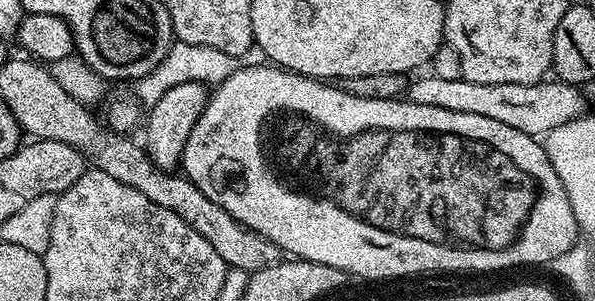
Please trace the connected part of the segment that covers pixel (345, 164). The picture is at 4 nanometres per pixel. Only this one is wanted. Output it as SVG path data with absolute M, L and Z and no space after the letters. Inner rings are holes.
M261 64L258 66L244 66L238 72L222 80L211 91L207 106L200 114L194 132L190 132L190 140L186 140L182 170L186 177L218 208L224 208L238 220L238 224L248 226L254 232L266 236L266 240L273 242L285 255L302 262L317 262L330 264L330 268L343 270L345 275L357 274L360 278L404 278L407 274L424 274L427 270L504 270L507 266L536 266L539 262L551 264L556 257L570 250L576 242L577 225L574 208L570 208L570 200L566 196L566 188L562 188L562 180L558 180L558 172L554 172L554 164L546 156L543 145L533 135L518 132L518 128L510 128L510 124L502 124L499 120L490 120L487 116L473 116L471 112L450 112L450 108L430 108L430 104L414 104L399 97L392 99L362 99L360 96L347 94L339 85L329 84L319 78L307 78L295 74L293 70L281 70L278 66Z

